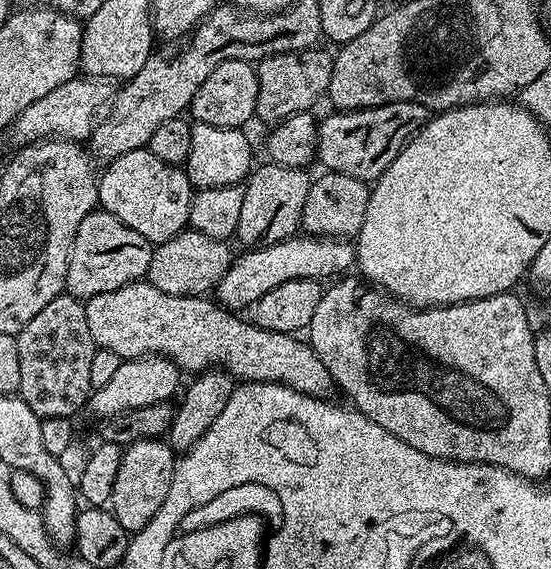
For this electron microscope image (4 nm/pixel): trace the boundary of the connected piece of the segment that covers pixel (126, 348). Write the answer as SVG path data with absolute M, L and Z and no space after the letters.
M138 281L119 289L111 289L111 293L99 293L84 300L84 304L87 326L91 328L94 343L103 349L111 349L111 353L119 353L122 361L140 359L142 355L163 355L185 373L224 369L241 383L281 383L284 387L316 399L329 399L332 391L335 391L331 373L327 373L327 365L319 361L319 353L315 353L315 349L304 338L296 334L284 335L278 331L268 331L250 320L248 323L247 320L240 319L240 314L221 306L212 298L163 293L163 289L155 289L155 285L148 281Z

